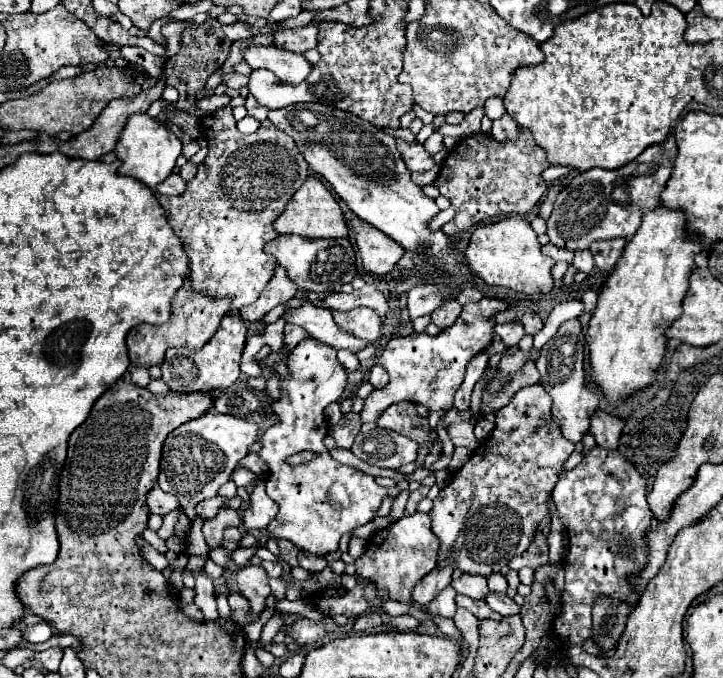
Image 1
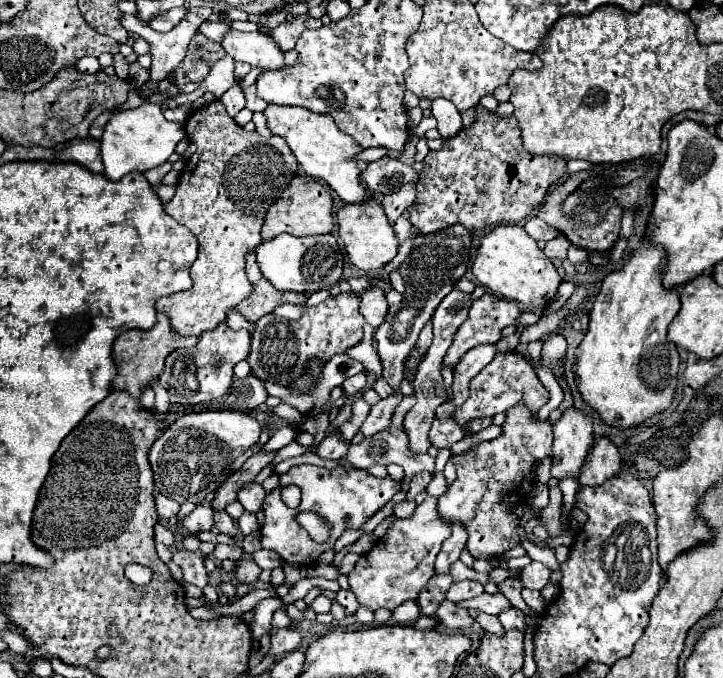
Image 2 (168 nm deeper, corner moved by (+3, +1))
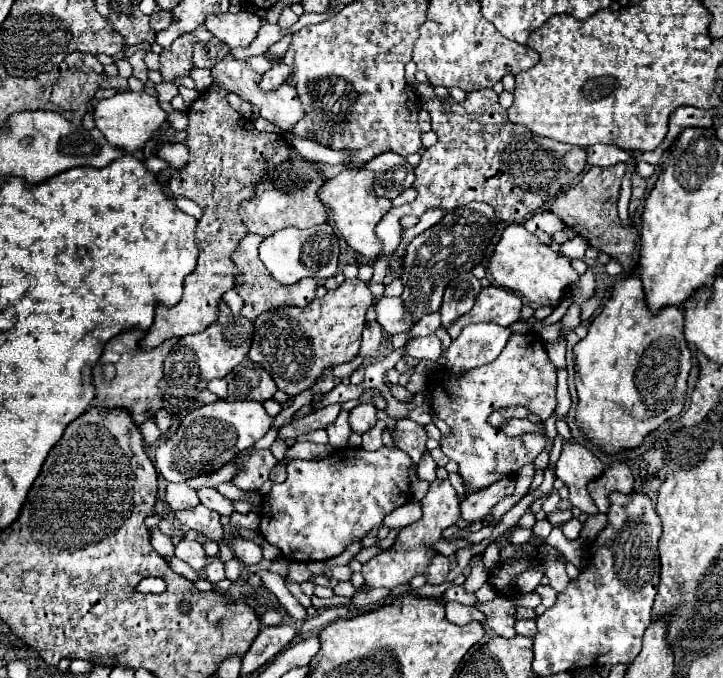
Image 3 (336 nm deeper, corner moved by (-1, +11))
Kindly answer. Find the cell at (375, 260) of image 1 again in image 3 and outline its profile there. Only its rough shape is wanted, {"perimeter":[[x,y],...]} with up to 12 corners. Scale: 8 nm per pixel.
{"perimeter":[[344,170],[318,192],[356,252],[382,252],[374,228],[392,208],[372,172]]}

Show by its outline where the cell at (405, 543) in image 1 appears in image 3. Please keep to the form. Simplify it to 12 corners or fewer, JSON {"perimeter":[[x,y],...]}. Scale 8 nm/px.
{"perimeter":[[448,480],[420,500],[422,518],[362,566],[370,588],[396,588],[438,556],[434,544],[460,520]]}

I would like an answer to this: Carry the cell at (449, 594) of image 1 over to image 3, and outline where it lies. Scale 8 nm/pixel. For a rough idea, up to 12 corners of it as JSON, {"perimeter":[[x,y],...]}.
{"perimeter":[[436,556],[426,568],[428,584],[444,584],[450,558]]}

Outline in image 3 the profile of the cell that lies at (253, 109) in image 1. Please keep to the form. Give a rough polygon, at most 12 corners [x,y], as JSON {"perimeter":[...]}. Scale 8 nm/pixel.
{"perimeter":[[282,64],[264,72],[258,86],[274,90],[290,74],[290,68]]}

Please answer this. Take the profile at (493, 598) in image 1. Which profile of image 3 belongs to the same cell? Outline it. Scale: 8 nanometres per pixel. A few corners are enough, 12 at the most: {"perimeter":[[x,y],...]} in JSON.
{"perimeter":[[516,618],[516,632],[524,636],[536,634],[536,622]]}

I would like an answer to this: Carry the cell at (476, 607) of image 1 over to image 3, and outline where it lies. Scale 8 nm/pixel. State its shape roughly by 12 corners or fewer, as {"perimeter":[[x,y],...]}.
{"perimeter":[[496,596],[476,604],[486,624],[504,638],[512,638],[516,606]]}

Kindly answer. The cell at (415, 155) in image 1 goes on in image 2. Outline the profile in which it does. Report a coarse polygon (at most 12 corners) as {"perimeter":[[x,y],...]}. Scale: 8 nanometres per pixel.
{"perimeter":[[380,158],[360,174],[370,194],[416,182],[412,166]]}

